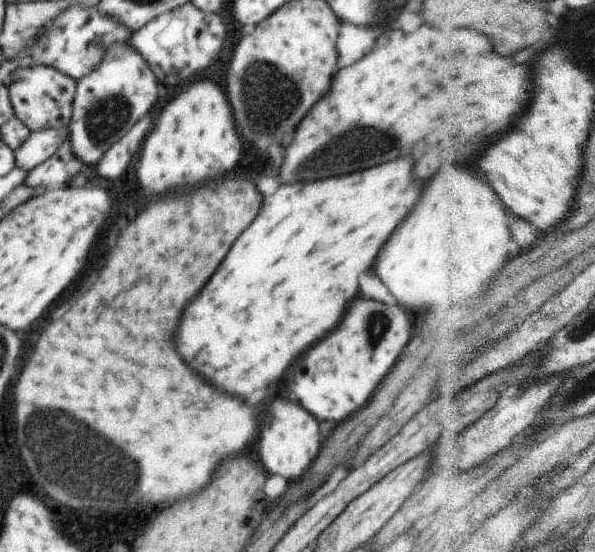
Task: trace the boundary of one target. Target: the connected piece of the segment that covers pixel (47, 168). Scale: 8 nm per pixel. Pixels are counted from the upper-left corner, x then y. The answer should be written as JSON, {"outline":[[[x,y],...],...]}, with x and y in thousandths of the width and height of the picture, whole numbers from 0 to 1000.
{"outline":[[[106,255],[106,263],[99,263],[99,270],[79,286],[79,292],[69,295],[62,303],[57,303],[50,312],[45,313],[42,335],[49,335],[52,341],[62,344],[79,342],[106,342],[126,317],[129,319],[136,312],[143,312],[143,299],[139,292],[128,288],[119,274],[119,255]]]}

